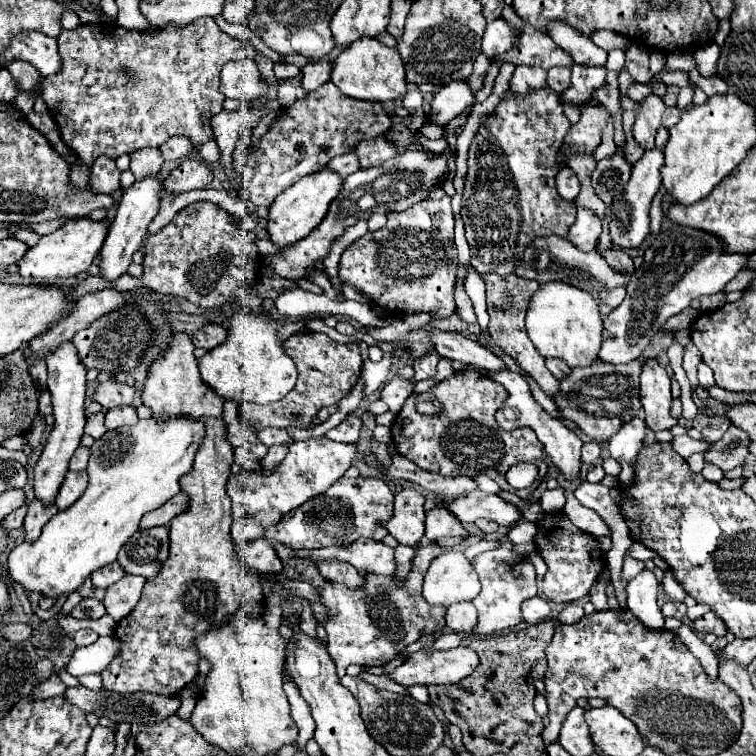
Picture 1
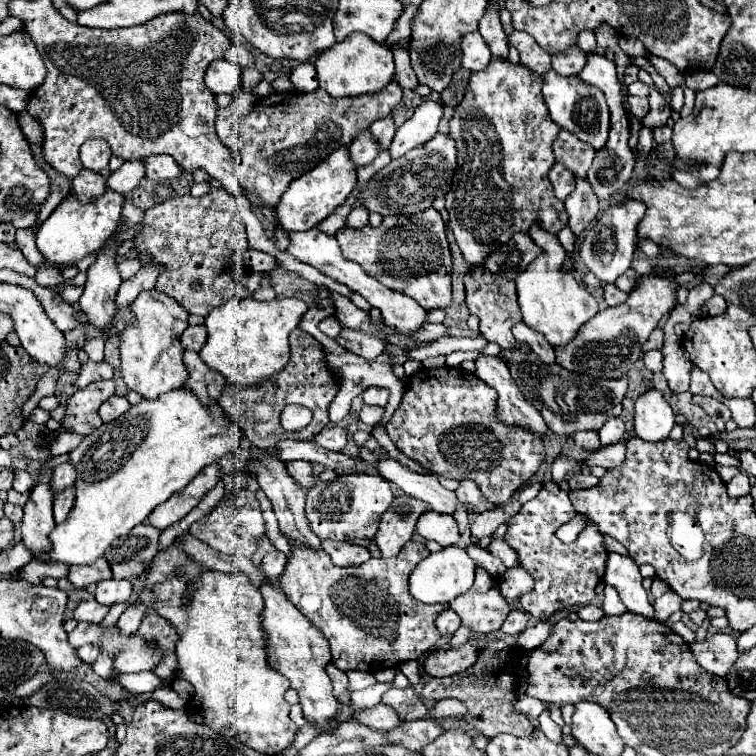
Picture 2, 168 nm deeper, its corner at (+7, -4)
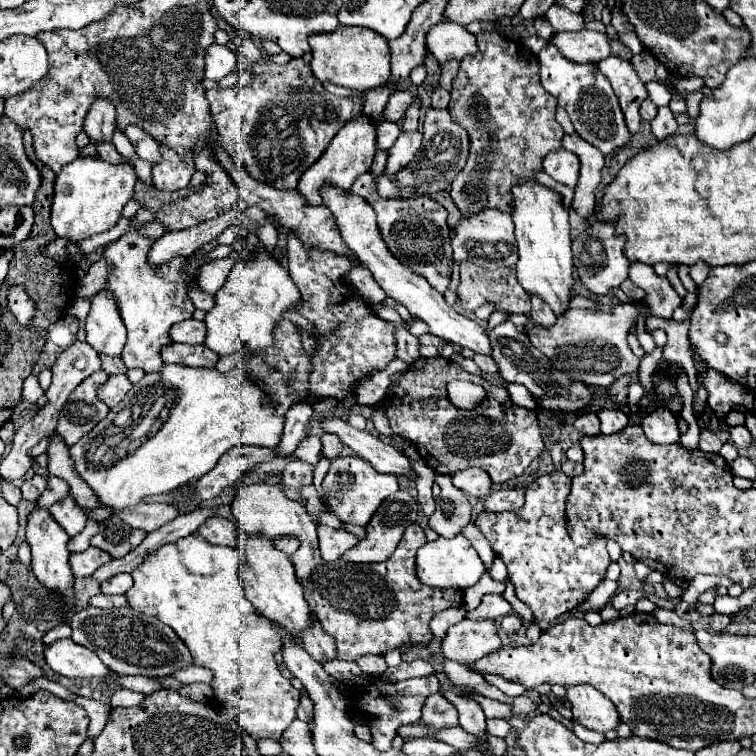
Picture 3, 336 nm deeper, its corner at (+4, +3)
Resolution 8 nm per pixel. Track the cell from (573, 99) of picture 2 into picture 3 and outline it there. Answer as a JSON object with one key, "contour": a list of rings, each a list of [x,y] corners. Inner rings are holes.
{"contour":[[[547,44],[537,54],[537,62],[539,62],[539,76],[541,76],[543,88],[557,98],[559,106],[567,110],[577,134],[583,140],[599,148],[605,156],[617,152],[631,140],[633,134],[627,130],[619,100],[609,80],[599,72],[595,62],[587,62],[587,64],[571,62],[557,50],[555,44]]]}

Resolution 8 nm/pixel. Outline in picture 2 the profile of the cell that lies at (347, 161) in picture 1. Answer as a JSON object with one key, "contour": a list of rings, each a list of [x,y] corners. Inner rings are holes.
{"contour":[[[364,131],[364,133],[360,133],[360,137],[356,137],[356,141],[352,141],[348,151],[350,151],[350,161],[358,169],[358,167],[364,167],[364,165],[370,165],[376,159],[378,145],[372,139],[370,131]]]}

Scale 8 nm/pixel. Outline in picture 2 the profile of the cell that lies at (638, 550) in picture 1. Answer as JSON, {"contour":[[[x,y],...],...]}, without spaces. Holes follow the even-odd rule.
{"contour":[[[608,555],[604,583],[614,585],[618,589],[618,595],[628,611],[656,619],[654,607],[648,599],[648,591],[643,587],[642,580],[642,575],[638,573],[638,565],[636,561],[632,561],[630,555]]]}

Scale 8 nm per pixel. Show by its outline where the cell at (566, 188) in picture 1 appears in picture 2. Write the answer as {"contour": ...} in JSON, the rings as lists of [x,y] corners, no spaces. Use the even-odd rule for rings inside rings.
{"contour":[[[556,163],[556,165],[550,169],[548,177],[550,177],[552,187],[554,187],[554,193],[556,193],[556,197],[560,197],[560,201],[566,199],[566,197],[574,191],[574,175],[572,175],[564,165]]]}

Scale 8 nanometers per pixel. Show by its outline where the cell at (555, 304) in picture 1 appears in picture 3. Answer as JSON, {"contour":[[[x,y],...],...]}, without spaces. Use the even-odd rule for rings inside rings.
{"contour":[[[535,180],[519,182],[513,188],[513,224],[515,240],[519,248],[517,280],[519,284],[543,298],[555,314],[563,314],[573,294],[573,258],[571,258],[571,236],[569,236],[569,212],[563,206],[563,198],[553,188],[547,188]]]}

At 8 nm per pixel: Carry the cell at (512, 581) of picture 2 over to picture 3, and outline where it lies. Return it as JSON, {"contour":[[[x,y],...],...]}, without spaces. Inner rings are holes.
{"contour":[[[485,594],[479,608],[475,608],[473,612],[469,612],[469,618],[493,618],[493,620],[501,620],[511,612],[511,604],[499,596],[499,594]]]}

